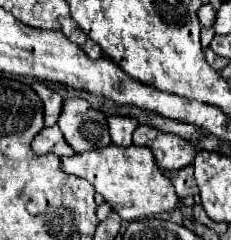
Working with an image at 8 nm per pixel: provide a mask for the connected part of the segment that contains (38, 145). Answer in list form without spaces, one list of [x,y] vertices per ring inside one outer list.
[[[44,127],[32,141],[32,151],[36,155],[46,155],[46,153],[54,153],[58,157],[62,155],[72,155],[72,147],[68,147],[64,135],[60,135],[58,127]]]

